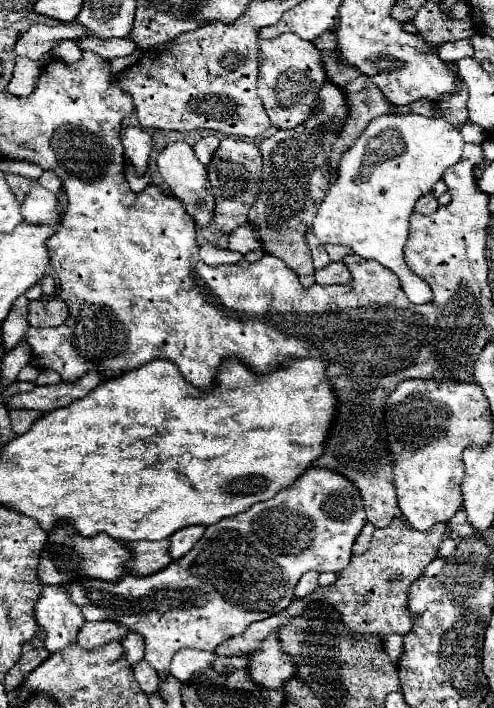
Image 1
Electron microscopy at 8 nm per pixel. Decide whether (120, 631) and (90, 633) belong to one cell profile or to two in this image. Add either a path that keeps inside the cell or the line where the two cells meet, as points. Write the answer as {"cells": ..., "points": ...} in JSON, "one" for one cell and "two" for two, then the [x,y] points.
{"cells":"one","points":[[111,625]]}

